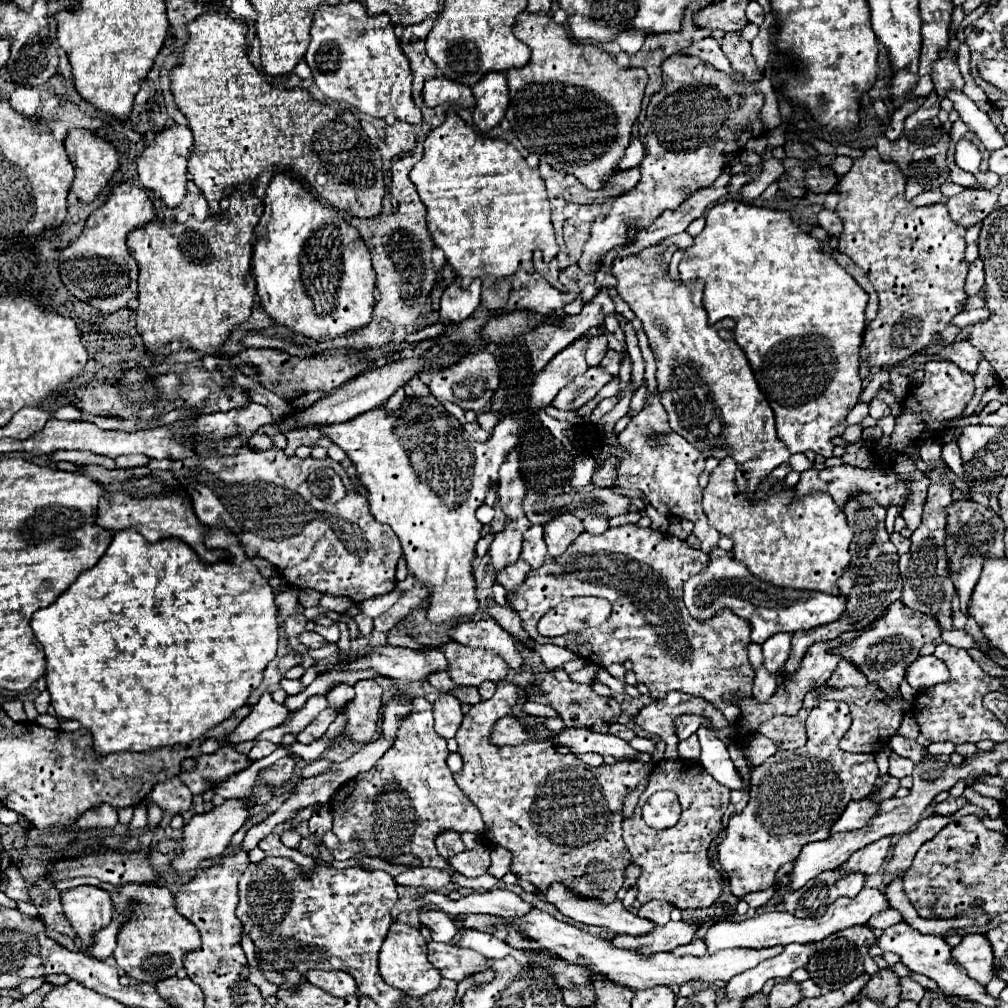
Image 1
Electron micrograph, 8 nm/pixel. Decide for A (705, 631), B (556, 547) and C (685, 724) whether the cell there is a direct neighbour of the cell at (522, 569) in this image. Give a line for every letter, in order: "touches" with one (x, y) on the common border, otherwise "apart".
A: touches (520, 586)
B: apart
C: apart

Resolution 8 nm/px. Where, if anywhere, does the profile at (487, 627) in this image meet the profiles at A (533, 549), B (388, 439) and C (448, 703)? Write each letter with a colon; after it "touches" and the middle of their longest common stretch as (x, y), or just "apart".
A: apart
B: touches (462, 619)
C: apart

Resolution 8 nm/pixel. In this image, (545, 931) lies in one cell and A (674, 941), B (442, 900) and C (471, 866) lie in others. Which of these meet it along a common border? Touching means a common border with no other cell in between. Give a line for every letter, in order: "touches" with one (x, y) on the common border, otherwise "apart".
A: touches (651, 955)
B: touches (492, 913)
C: apart

